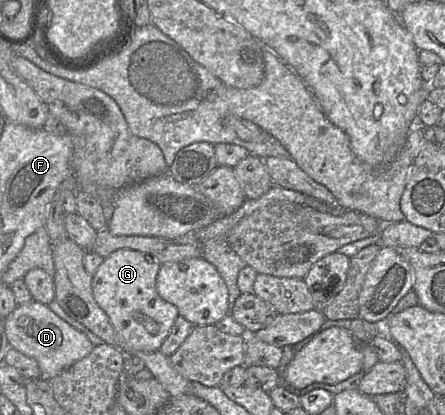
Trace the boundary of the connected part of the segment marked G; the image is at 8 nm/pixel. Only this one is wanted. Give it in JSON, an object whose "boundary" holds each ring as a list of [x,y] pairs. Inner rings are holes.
{"boundary":[[[123,248],[106,257],[92,276],[93,297],[118,335],[116,348],[125,355],[158,351],[179,315],[176,306],[157,293],[156,279],[160,266],[149,254]]]}

